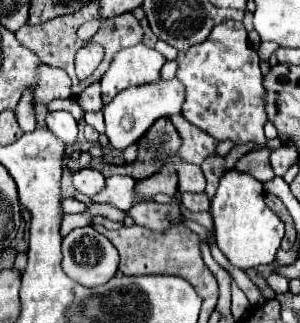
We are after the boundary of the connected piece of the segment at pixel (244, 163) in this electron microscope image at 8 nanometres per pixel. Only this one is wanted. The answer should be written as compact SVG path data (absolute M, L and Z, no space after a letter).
M263 147L263 149L255 149L255 151L249 151L247 155L243 155L235 169L241 171L241 173L249 173L253 175L257 181L265 183L269 179L275 177L271 165L269 165L269 155L271 155L271 149L269 147Z

